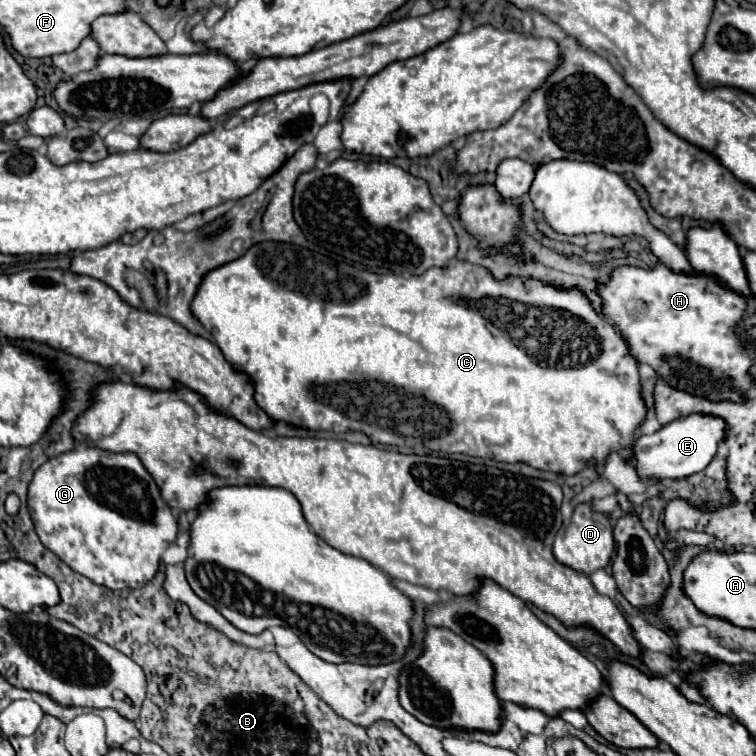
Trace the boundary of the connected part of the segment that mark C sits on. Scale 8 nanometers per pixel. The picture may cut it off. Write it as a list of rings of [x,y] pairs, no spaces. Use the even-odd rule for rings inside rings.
[[[262,242],[262,244],[256,244],[252,246],[242,258],[230,262],[230,264],[224,264],[212,272],[208,272],[198,288],[198,294],[192,302],[192,314],[204,324],[204,328],[214,336],[218,348],[222,350],[224,358],[232,364],[234,370],[246,374],[252,384],[254,384],[254,398],[256,398],[256,404],[272,418],[272,420],[282,420],[282,422],[288,422],[288,424],[296,424],[296,426],[302,426],[302,428],[308,428],[308,430],[328,430],[328,432],[348,432],[348,430],[360,430],[364,432],[372,442],[376,444],[386,444],[386,446],[416,446],[416,442],[424,444],[424,448],[428,450],[436,450],[436,452],[462,452],[462,454],[470,454],[470,456],[480,456],[480,458],[490,458],[490,460],[498,460],[498,462],[522,462],[522,464],[528,464],[532,468],[538,468],[538,470],[550,470],[550,472],[556,472],[556,474],[566,474],[566,476],[574,476],[578,472],[582,472],[588,462],[596,462],[596,464],[604,464],[606,458],[612,454],[612,452],[618,452],[622,456],[622,460],[626,464],[632,464],[632,458],[634,458],[634,442],[636,442],[636,434],[642,426],[642,422],[646,420],[646,400],[642,396],[642,386],[640,386],[640,370],[638,370],[638,362],[636,358],[632,358],[632,352],[628,350],[628,342],[624,342],[624,338],[620,338],[620,332],[616,330],[616,326],[612,326],[610,322],[606,322],[596,310],[594,306],[588,302],[586,294],[576,288],[576,286],[554,286],[550,282],[540,282],[536,278],[526,278],[526,276],[508,276],[504,280],[496,280],[490,270],[482,268],[482,266],[476,266],[476,264],[470,264],[470,262],[464,262],[464,260],[452,260],[448,262],[446,268],[428,268],[424,274],[420,276],[410,276],[410,278],[404,278],[404,276],[398,276],[398,274],[374,274],[374,272],[366,272],[366,270],[356,270],[348,264],[342,264],[342,262],[336,262],[328,256],[322,256],[318,252],[310,252],[308,248],[302,248],[302,246],[296,246],[296,244],[284,244],[284,242]]]

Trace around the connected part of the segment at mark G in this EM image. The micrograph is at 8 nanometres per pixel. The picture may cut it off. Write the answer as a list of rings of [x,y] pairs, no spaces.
[[[82,446],[50,458],[34,472],[28,488],[28,508],[32,510],[40,542],[72,570],[110,590],[122,590],[124,586],[142,588],[150,582],[158,572],[164,550],[174,544],[178,534],[178,520],[164,498],[160,498],[160,488],[136,454],[114,454]]]

